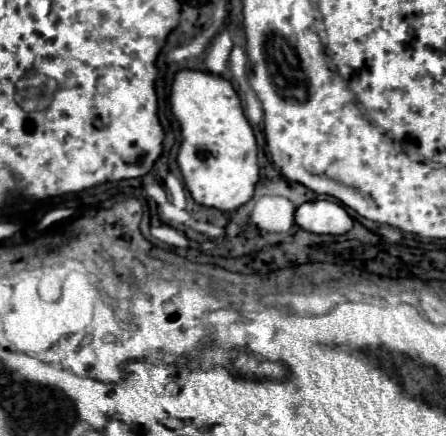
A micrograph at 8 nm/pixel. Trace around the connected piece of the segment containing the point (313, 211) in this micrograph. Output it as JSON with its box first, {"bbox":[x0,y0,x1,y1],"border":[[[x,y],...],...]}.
{"bbox":[295,200,353,234],"border":[[[315,200],[305,202],[295,210],[299,228],[313,234],[345,234],[353,228],[353,218],[339,202]]]}

